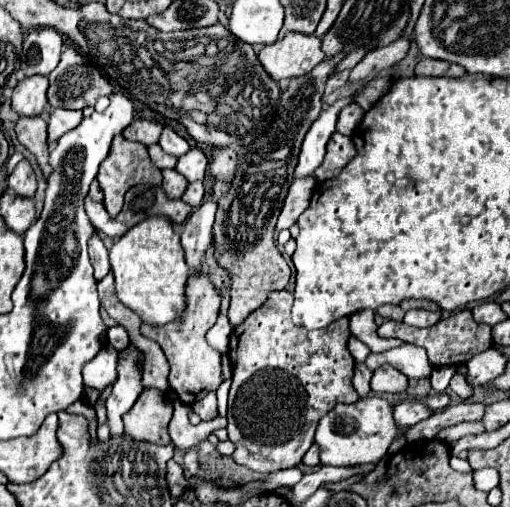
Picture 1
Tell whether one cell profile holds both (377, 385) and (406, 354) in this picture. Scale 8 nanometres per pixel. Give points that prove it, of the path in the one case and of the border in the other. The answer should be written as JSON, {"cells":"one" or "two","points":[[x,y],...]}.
{"cells":"two","points":[[374,372],[383,365],[391,364],[395,369],[397,369],[397,371],[401,371],[403,375],[406,375],[408,379]]}

